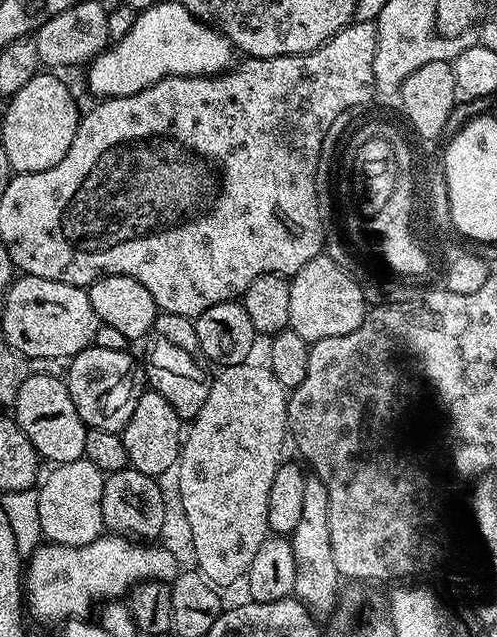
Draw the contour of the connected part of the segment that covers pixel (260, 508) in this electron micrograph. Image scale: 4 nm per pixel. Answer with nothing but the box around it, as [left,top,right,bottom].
[178,363,288,587]

